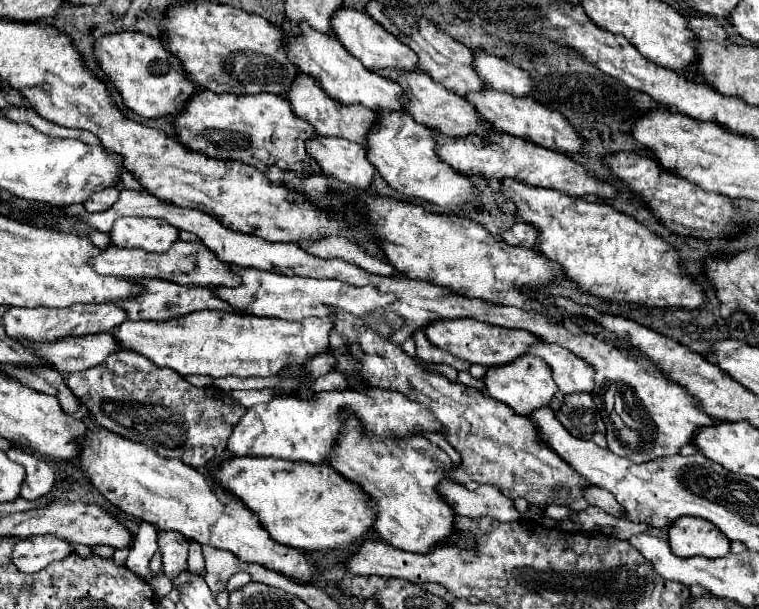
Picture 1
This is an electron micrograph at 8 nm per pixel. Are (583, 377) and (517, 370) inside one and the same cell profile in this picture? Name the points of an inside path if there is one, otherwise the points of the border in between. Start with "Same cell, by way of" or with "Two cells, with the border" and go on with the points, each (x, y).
Two cells, with the border (528, 353), (538, 356), (542, 361), (546, 362), (546, 365), (550, 366), (553, 380), (557, 384), (558, 390)

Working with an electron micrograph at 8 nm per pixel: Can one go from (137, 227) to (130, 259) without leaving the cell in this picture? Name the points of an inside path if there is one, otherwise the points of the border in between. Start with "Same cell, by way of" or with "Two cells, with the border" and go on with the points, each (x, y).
Two cells, with the border (110, 241), (121, 248), (141, 249), (146, 250), (146, 253), (161, 253), (166, 252), (178, 240)

